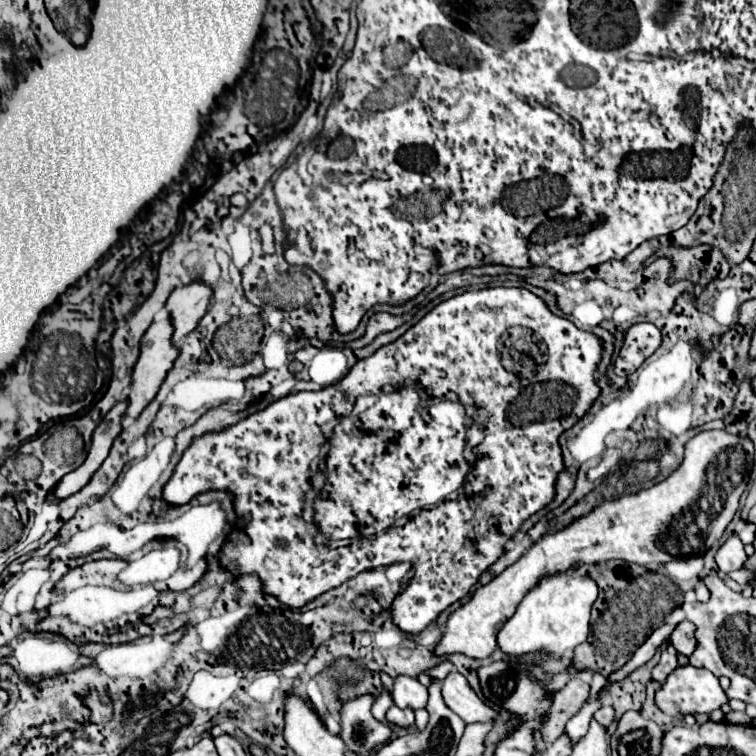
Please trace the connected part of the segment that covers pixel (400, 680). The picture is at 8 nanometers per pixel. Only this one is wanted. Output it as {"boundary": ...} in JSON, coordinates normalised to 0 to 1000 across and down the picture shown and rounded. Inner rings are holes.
{"boundary":[[[525,894],[520,899],[520,926],[528,937],[560,937],[565,931],[565,910],[544,894]]]}

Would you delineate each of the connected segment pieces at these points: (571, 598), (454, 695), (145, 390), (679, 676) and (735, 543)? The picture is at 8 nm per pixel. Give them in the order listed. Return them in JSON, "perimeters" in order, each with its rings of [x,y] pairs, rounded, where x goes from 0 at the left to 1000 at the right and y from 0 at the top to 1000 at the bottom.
{"perimeters":[[[[763,749],[750,757],[737,757],[718,762],[713,772],[697,783],[697,788],[684,802],[679,817],[663,831],[657,849],[660,857],[676,868],[692,868],[697,862],[724,862],[731,870],[742,870],[750,860],[771,852],[779,841],[782,804],[792,788],[792,775],[779,762],[758,765]]],[[[604,886],[594,889],[594,894],[586,899],[583,918],[586,918],[589,931],[618,958],[623,958],[623,955],[649,955],[657,947],[657,942],[652,937],[642,934],[631,923],[631,918],[623,913],[615,894],[607,892]]],[[[224,423],[202,426],[197,431],[197,437],[189,442],[187,468],[184,468],[184,476],[179,479],[179,487],[176,487],[176,495],[173,495],[173,521],[171,521],[171,537],[168,537],[165,553],[181,553],[189,545],[189,540],[205,526],[218,495],[229,484],[237,463],[234,463],[234,458],[226,455],[226,442],[229,442],[229,431],[226,431]]],[[[914,878],[909,881],[896,881],[893,889],[882,894],[882,899],[874,905],[874,910],[866,915],[866,931],[869,937],[882,944],[896,950],[898,944],[940,944],[943,939],[954,937],[962,929],[962,918],[956,915],[951,897],[946,897],[940,889],[933,884],[919,884]]],[[[967,706],[959,720],[948,728],[946,733],[948,749],[951,754],[956,754],[959,759],[967,754],[980,754],[985,746],[985,728],[983,728],[983,717],[978,714],[975,706]]]]}

